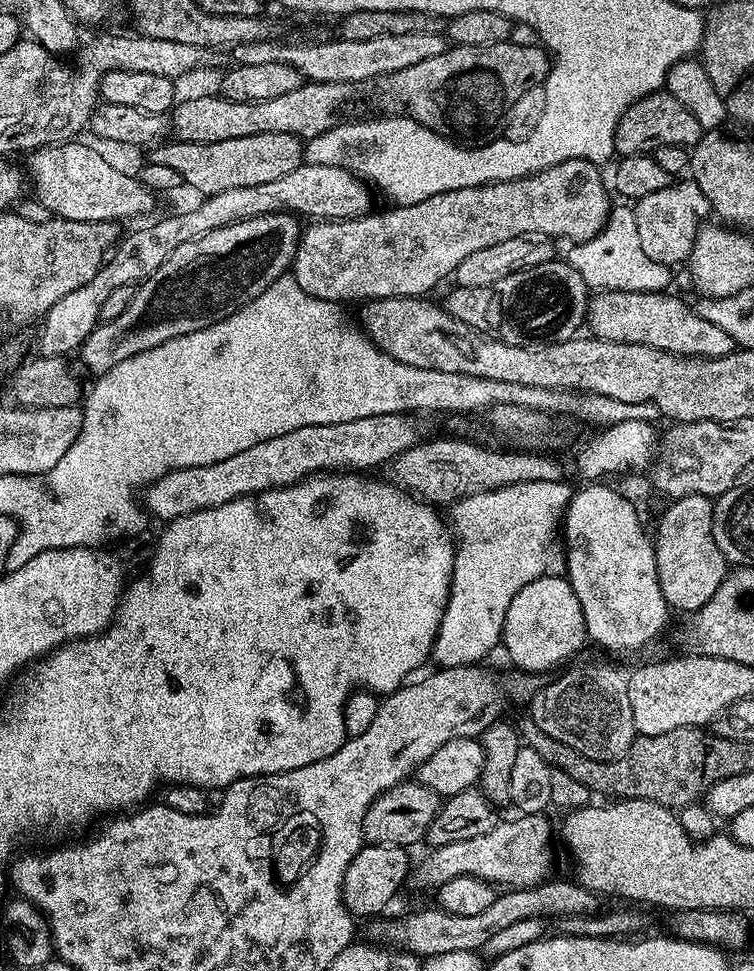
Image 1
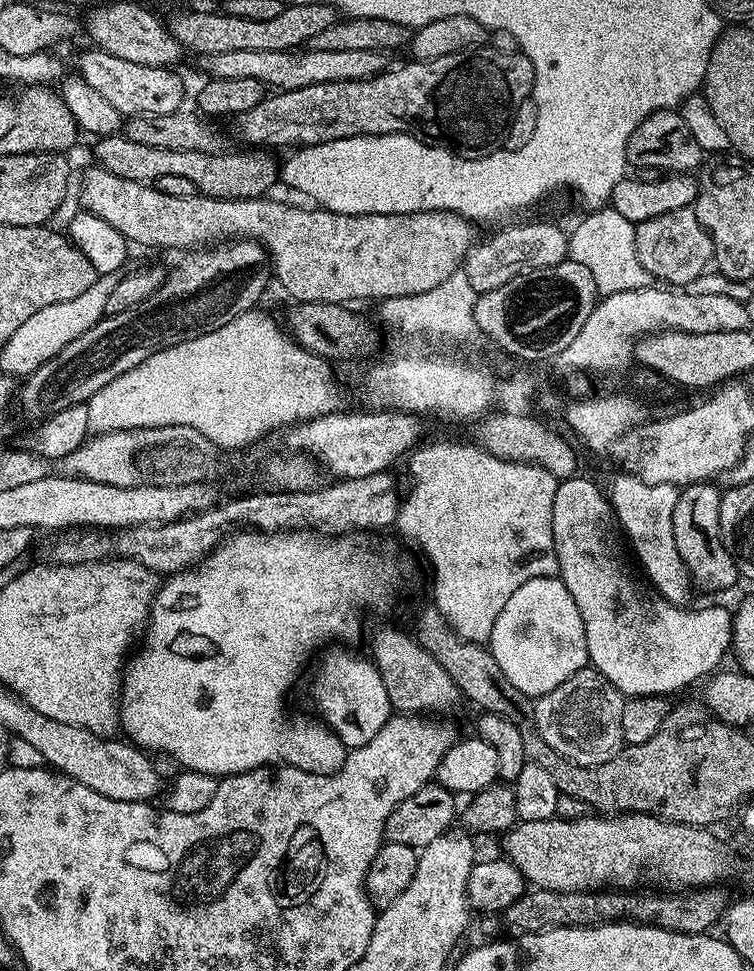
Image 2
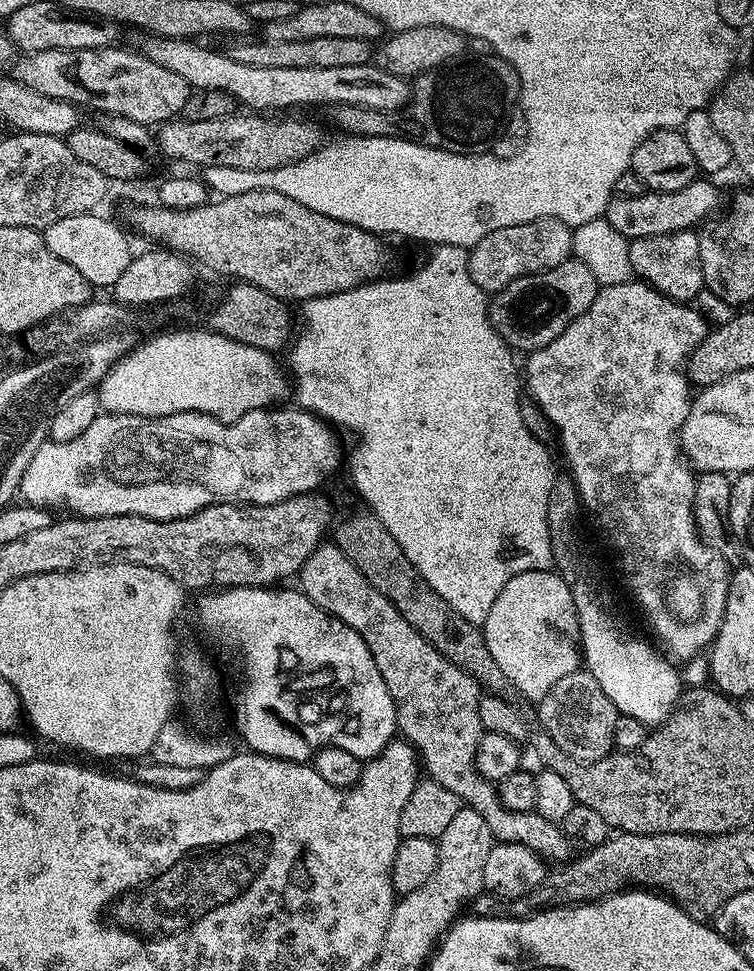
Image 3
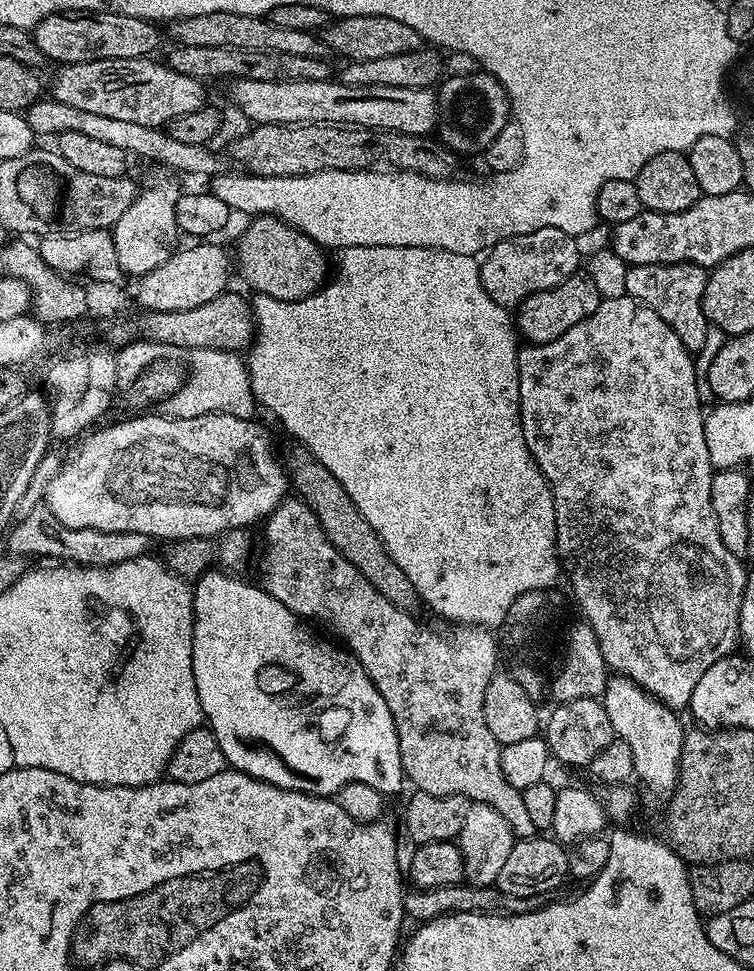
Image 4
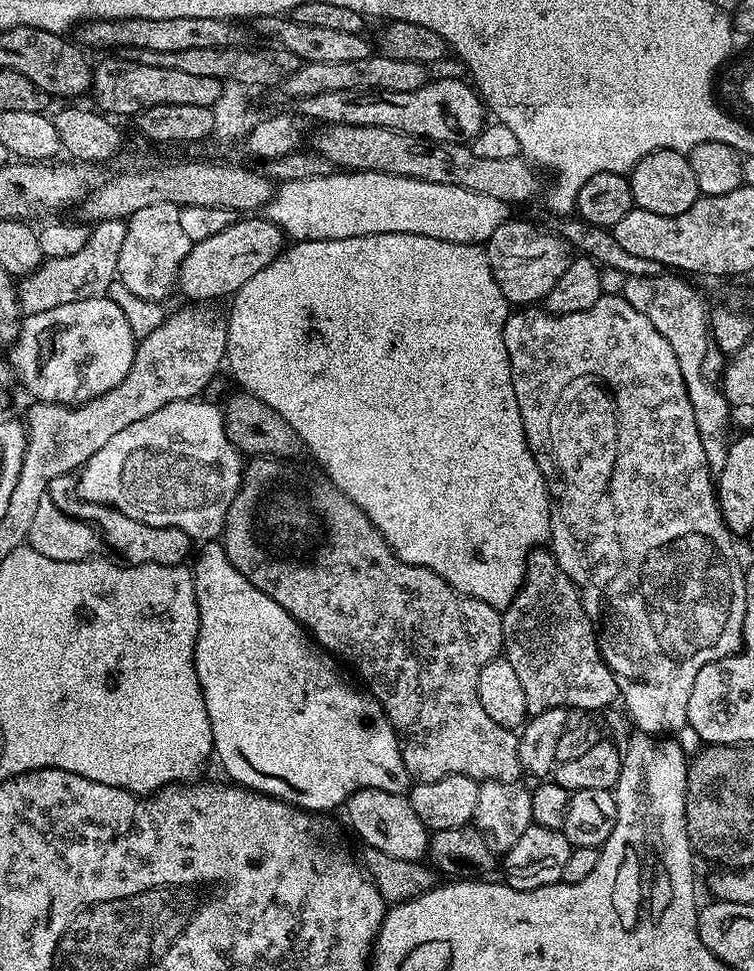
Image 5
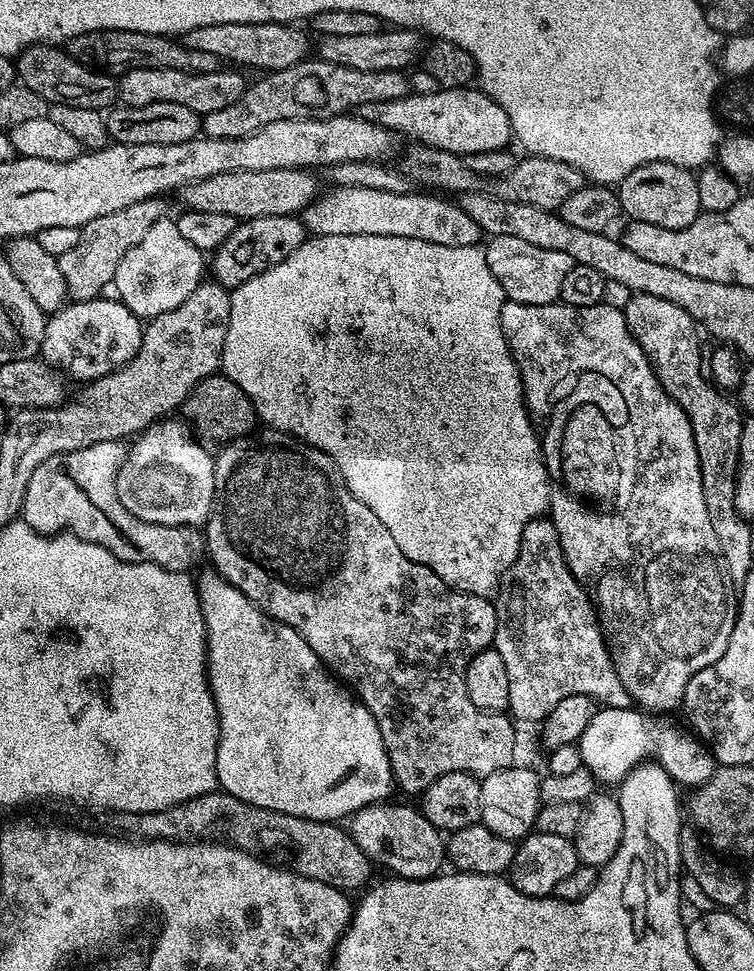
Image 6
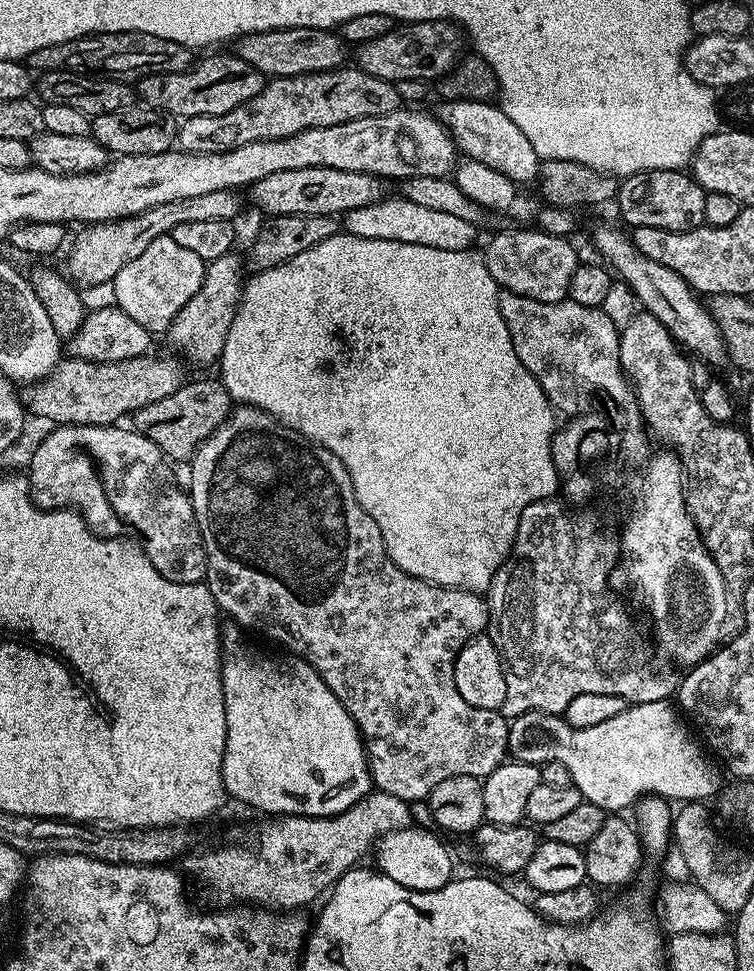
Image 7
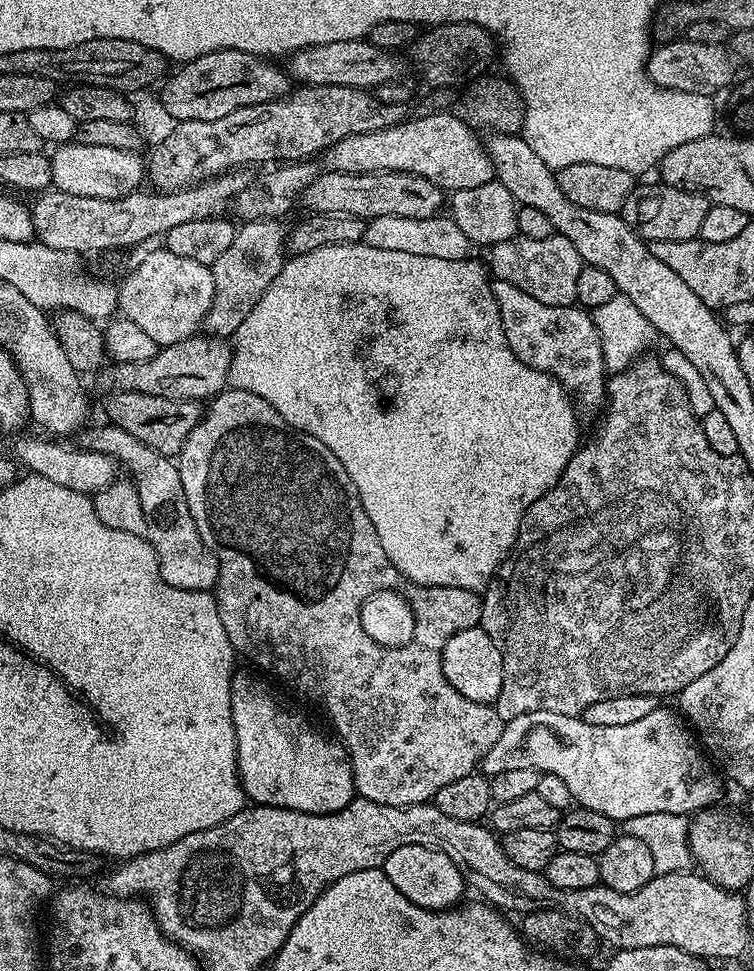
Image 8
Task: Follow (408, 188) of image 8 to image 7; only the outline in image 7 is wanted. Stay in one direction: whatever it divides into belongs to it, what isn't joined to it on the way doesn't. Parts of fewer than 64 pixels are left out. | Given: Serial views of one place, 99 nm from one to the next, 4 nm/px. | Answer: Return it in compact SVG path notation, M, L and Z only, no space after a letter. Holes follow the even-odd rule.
M310 166L302 170L278 170L278 174L269 174L258 182L250 185L250 193L256 199L256 204L264 212L269 212L269 217L277 216L313 216L314 214L326 214L327 216L343 217L350 210L358 210L358 206L370 206L385 199L385 181L379 176L371 176L365 172L354 170L334 170L322 166Z

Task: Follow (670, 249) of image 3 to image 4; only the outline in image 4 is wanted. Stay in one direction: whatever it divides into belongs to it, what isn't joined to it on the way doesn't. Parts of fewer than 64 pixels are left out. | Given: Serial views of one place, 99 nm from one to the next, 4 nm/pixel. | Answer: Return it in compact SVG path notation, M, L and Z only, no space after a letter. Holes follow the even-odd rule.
M633 264L627 269L625 290L645 304L662 322L666 322L682 338L688 351L696 354L708 340L710 325L704 317L704 291L708 272L698 264Z

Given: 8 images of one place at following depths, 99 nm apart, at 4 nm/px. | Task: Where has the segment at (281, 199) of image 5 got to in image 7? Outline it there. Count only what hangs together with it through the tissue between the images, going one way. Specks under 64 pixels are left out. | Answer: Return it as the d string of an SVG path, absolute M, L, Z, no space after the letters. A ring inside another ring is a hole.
M385 198L377 204L358 206L358 210L350 210L342 220L343 227L350 235L358 238L390 239L393 242L418 243L421 246L437 247L441 250L466 251L473 247L472 232L474 225L462 218L454 218L454 214L442 214L442 210L430 210L427 206L418 206L418 202L410 202L403 198Z

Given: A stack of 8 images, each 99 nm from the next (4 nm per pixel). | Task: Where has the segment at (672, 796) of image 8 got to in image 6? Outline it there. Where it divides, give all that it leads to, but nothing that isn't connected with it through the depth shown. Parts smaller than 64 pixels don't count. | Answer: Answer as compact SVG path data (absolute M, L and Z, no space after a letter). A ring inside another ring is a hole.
M636 708L597 709L590 724L578 742L581 763L591 770L599 783L618 784L636 765L647 760L656 761L679 785L700 787L716 769L715 757L704 742L691 731L668 724L661 717L644 713Z

